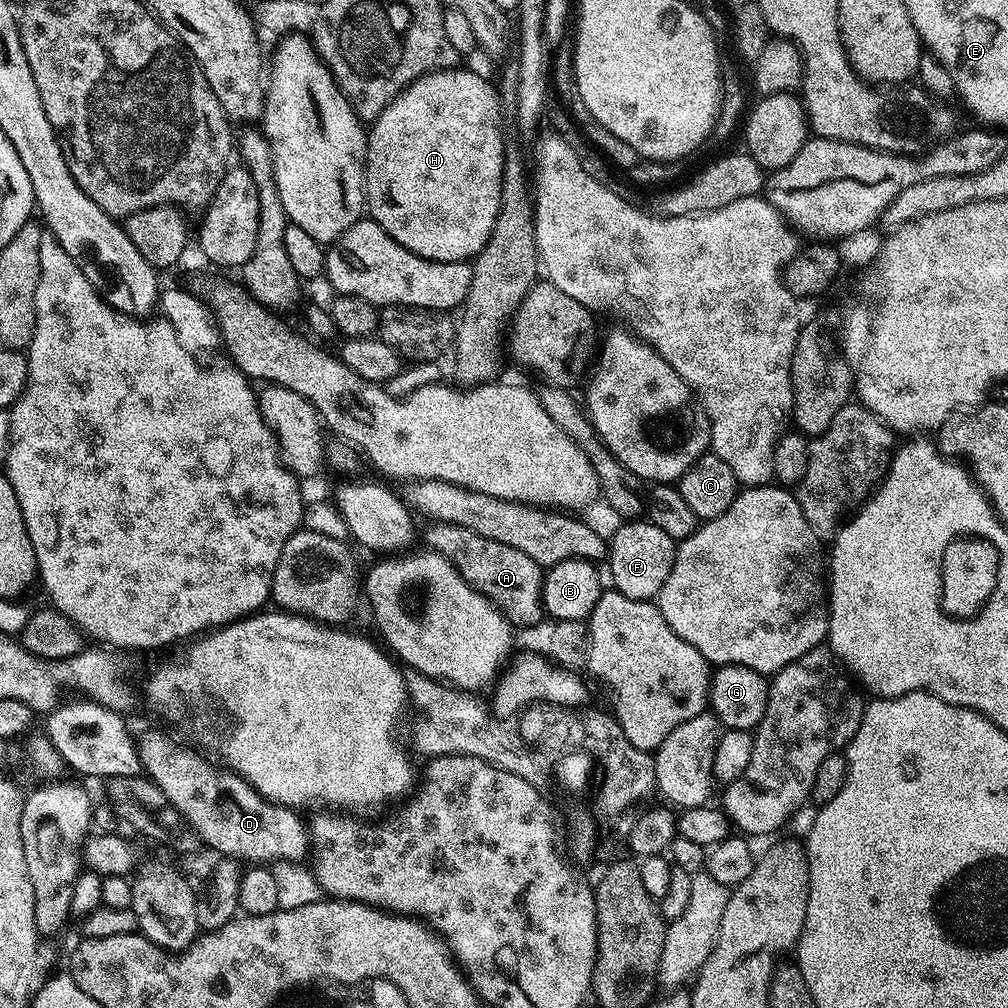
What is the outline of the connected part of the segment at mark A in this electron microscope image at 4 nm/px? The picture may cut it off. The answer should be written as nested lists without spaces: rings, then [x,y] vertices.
[[[441,522],[426,524],[424,540],[428,544],[425,545],[431,551],[446,557],[473,588],[477,588],[491,604],[500,609],[509,624],[517,629],[532,628],[540,619],[545,619],[546,613],[540,603],[540,595],[544,589],[544,572],[533,558],[491,538],[482,538],[482,534],[474,534],[474,530],[469,528]]]

